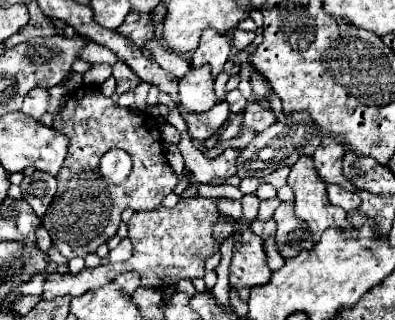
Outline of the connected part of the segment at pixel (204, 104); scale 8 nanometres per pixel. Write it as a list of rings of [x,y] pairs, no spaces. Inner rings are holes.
[[[204,65],[200,69],[190,69],[180,79],[180,103],[184,109],[192,113],[204,113],[214,107],[216,95],[214,95],[214,77],[210,73],[210,67]]]

